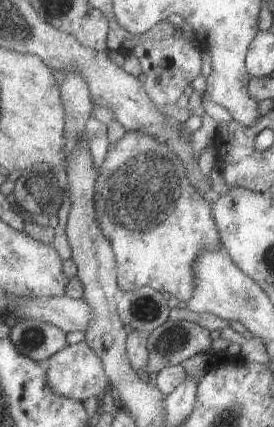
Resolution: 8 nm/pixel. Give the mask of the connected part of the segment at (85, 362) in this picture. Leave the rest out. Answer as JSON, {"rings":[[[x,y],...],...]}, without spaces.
{"rings":[[[86,340],[74,345],[67,345],[48,361],[50,385],[63,397],[85,401],[88,397],[101,397],[101,391],[107,387],[105,366],[97,353],[91,351]]]}

